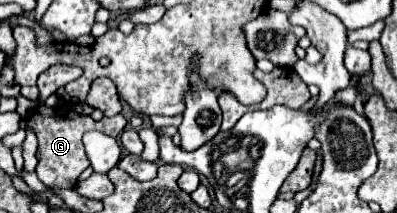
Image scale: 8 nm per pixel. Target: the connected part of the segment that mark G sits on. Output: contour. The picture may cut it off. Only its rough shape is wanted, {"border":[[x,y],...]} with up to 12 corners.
{"border":[[38,106],[26,124],[38,136],[36,174],[48,188],[74,188],[90,166],[82,136],[118,136],[122,114],[96,122]]}

